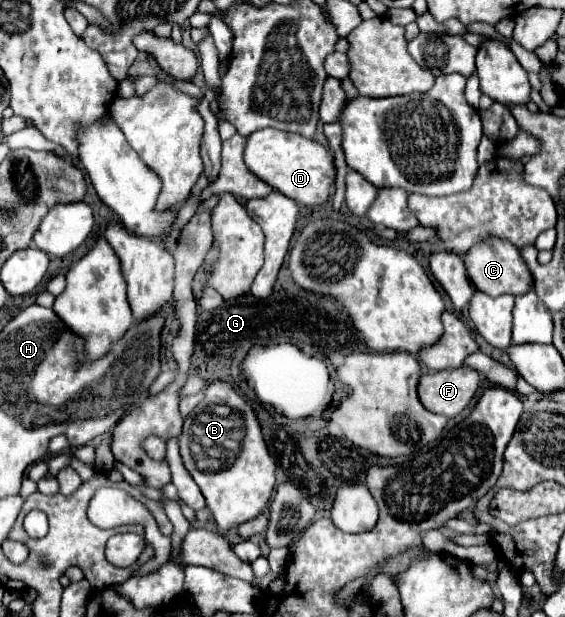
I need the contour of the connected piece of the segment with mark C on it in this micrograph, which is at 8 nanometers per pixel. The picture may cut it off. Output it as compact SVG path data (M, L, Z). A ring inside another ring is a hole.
M497 237L483 239L483 241L475 243L463 255L463 261L465 261L467 275L473 281L473 285L479 291L483 291L491 297L497 297L497 295L503 295L503 293L519 295L519 293L525 293L527 289L533 287L531 275L527 273L527 265L523 265L523 261L519 257L519 249L515 245L511 245L509 241L503 241L503 239L497 239Z

